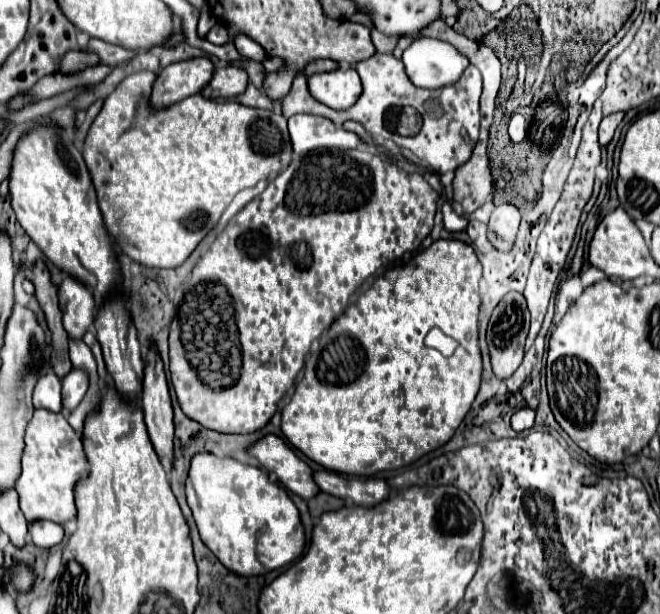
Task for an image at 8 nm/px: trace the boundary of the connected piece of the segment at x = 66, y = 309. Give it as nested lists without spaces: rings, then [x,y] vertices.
[[[65,277],[59,285],[59,305],[63,311],[63,327],[71,339],[83,339],[93,323],[95,301],[85,285],[73,277]]]

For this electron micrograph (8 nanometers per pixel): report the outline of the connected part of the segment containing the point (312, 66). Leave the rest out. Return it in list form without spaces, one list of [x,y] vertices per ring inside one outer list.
[[[315,59],[315,61],[309,61],[309,65],[305,65],[305,67],[301,69],[301,73],[313,75],[313,73],[317,73],[317,71],[331,71],[331,69],[337,69],[337,63],[335,63],[335,61]]]

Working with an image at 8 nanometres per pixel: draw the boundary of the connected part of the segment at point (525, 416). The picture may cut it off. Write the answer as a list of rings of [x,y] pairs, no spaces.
[[[519,409],[515,415],[513,415],[513,419],[511,419],[511,425],[513,425],[513,429],[517,431],[517,433],[521,433],[521,431],[525,431],[525,429],[531,429],[533,425],[535,425],[535,411],[533,409]]]

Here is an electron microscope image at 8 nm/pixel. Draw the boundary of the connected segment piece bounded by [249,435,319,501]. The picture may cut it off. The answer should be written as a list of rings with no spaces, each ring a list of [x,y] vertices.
[[[265,435],[255,445],[251,445],[249,453],[257,457],[269,473],[275,473],[277,479],[301,499],[309,501],[319,493],[319,487],[313,479],[313,469],[301,461],[277,435]]]

